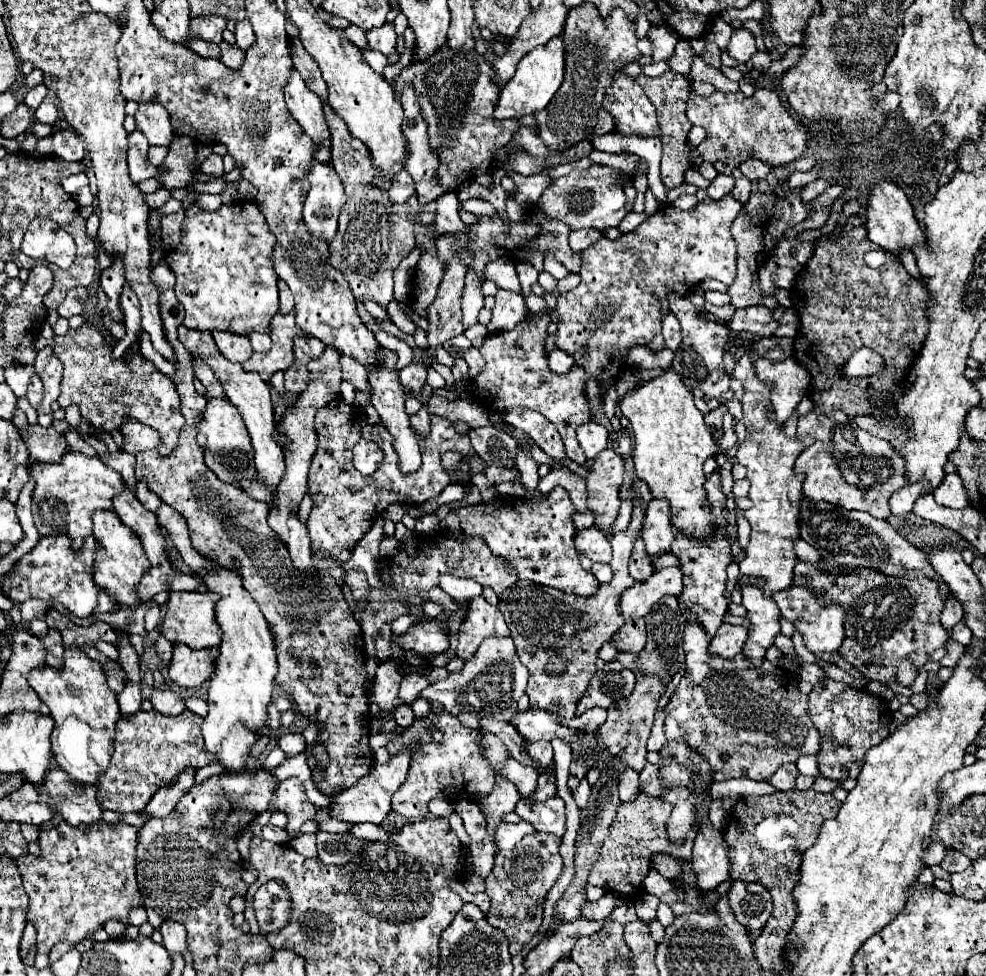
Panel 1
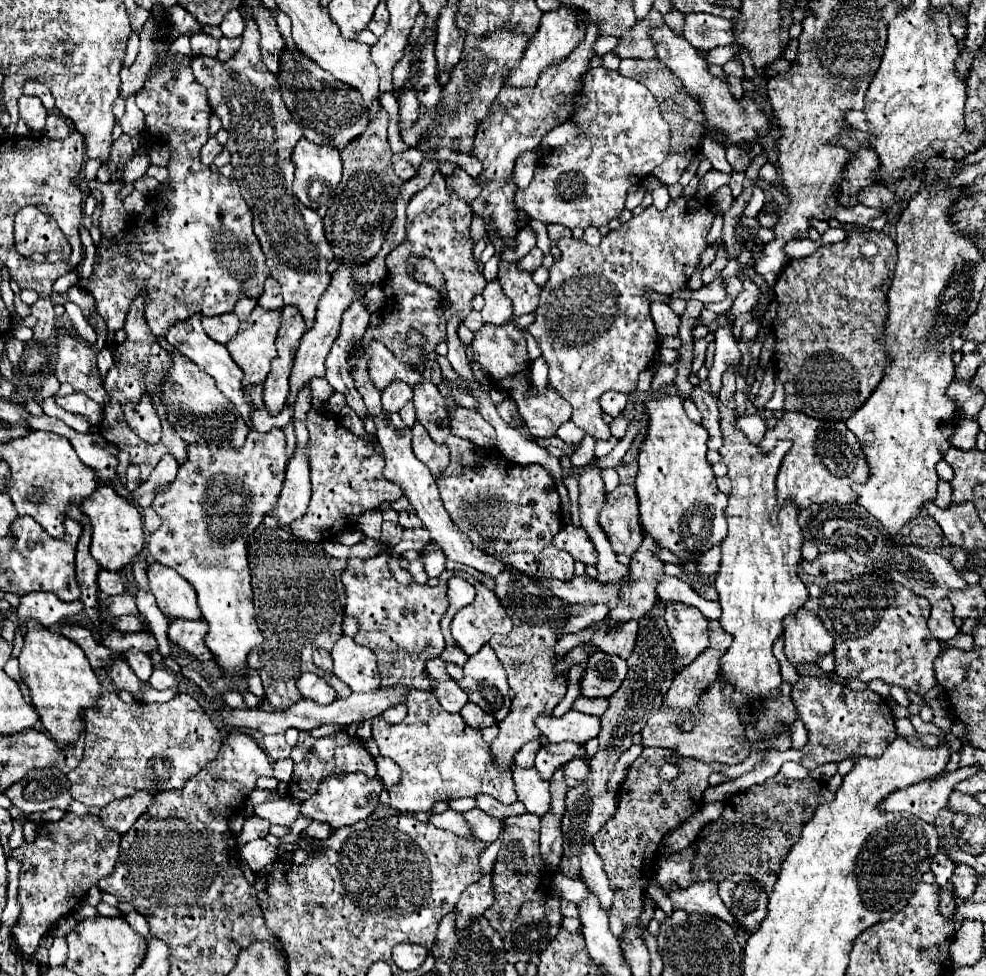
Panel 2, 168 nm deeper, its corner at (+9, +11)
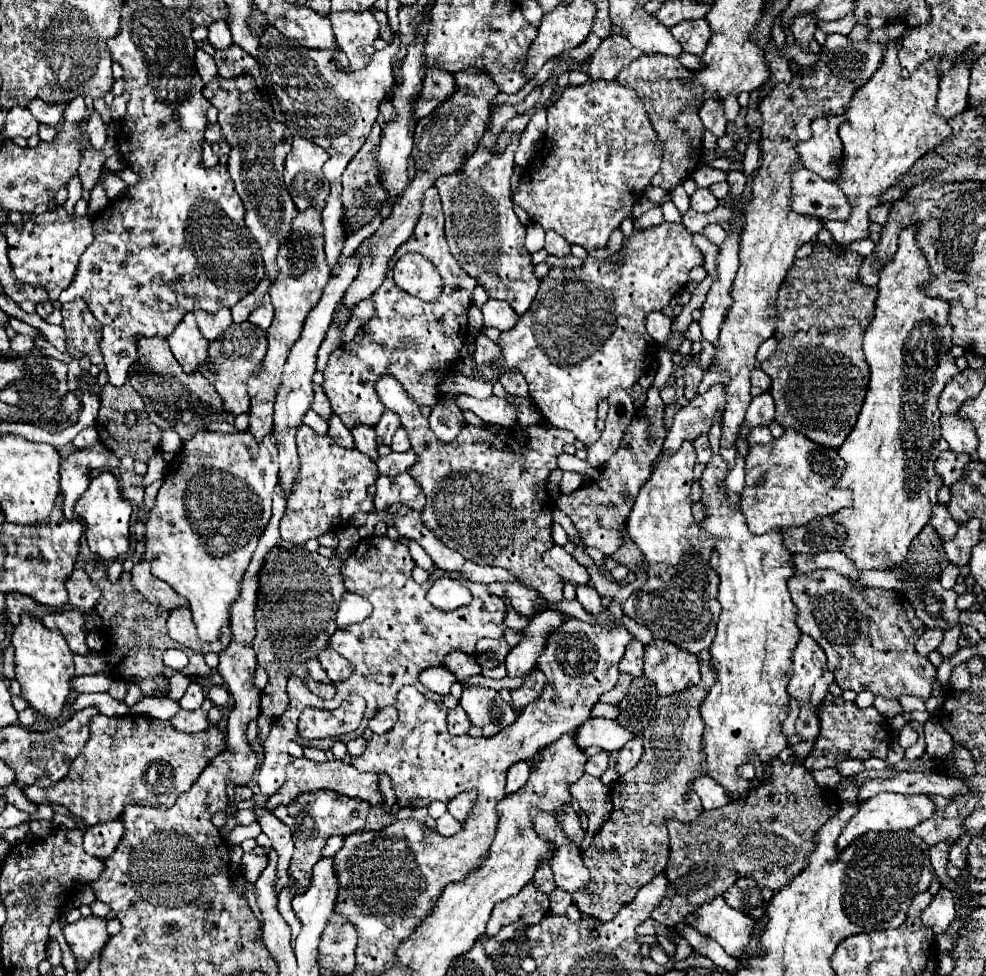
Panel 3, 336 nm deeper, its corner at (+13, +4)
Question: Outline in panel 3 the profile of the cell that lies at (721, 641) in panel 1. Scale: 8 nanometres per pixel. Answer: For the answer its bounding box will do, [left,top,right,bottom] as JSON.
[577,651,717,921]

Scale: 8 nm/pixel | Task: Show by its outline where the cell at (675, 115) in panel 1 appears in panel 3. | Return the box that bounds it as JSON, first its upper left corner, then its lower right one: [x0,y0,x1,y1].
[617,53,705,191]

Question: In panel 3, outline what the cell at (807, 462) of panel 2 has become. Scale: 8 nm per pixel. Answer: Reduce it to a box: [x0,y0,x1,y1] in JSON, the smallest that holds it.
[741,429,851,535]

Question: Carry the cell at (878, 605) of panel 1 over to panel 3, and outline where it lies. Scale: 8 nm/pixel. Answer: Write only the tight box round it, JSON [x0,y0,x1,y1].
[789,569,937,701]

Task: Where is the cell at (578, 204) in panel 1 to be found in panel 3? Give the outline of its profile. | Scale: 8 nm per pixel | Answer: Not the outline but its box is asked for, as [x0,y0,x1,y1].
[513,81,663,249]

